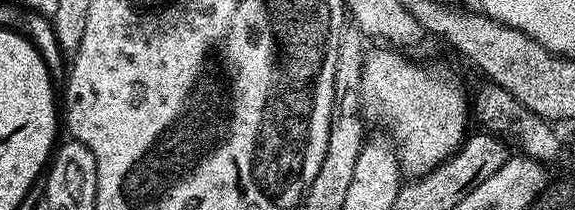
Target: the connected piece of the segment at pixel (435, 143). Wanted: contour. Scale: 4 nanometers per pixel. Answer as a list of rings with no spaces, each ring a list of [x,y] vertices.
[[[380,48],[367,55],[364,60],[362,76],[362,92],[360,104],[362,114],[369,123],[389,122],[392,125],[391,141],[396,147],[396,155],[400,158],[400,169],[405,175],[419,176],[429,174],[439,162],[445,162],[450,155],[458,150],[469,133],[470,98],[456,82],[435,74],[428,66],[419,66],[416,62],[407,62],[405,55],[399,50]]]

